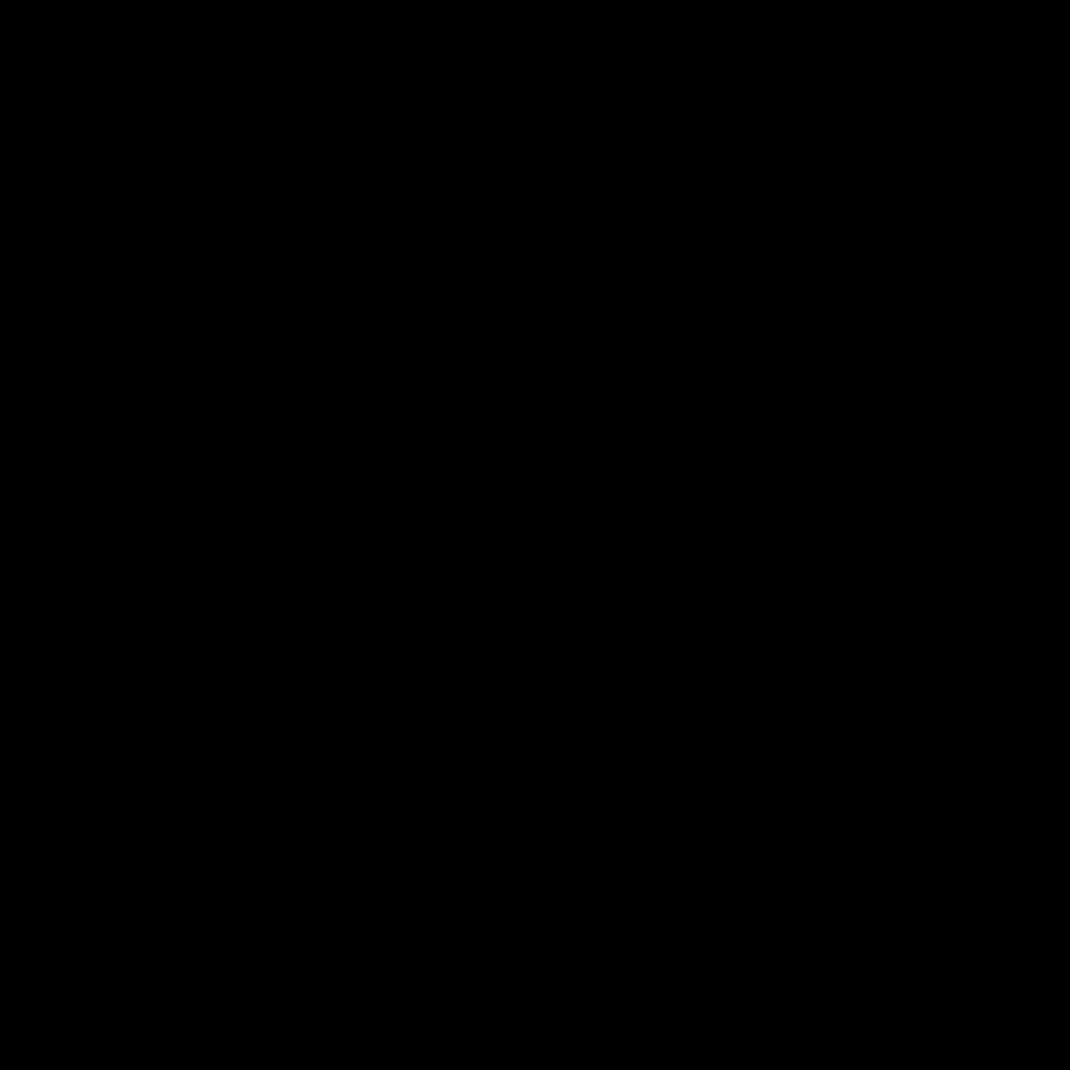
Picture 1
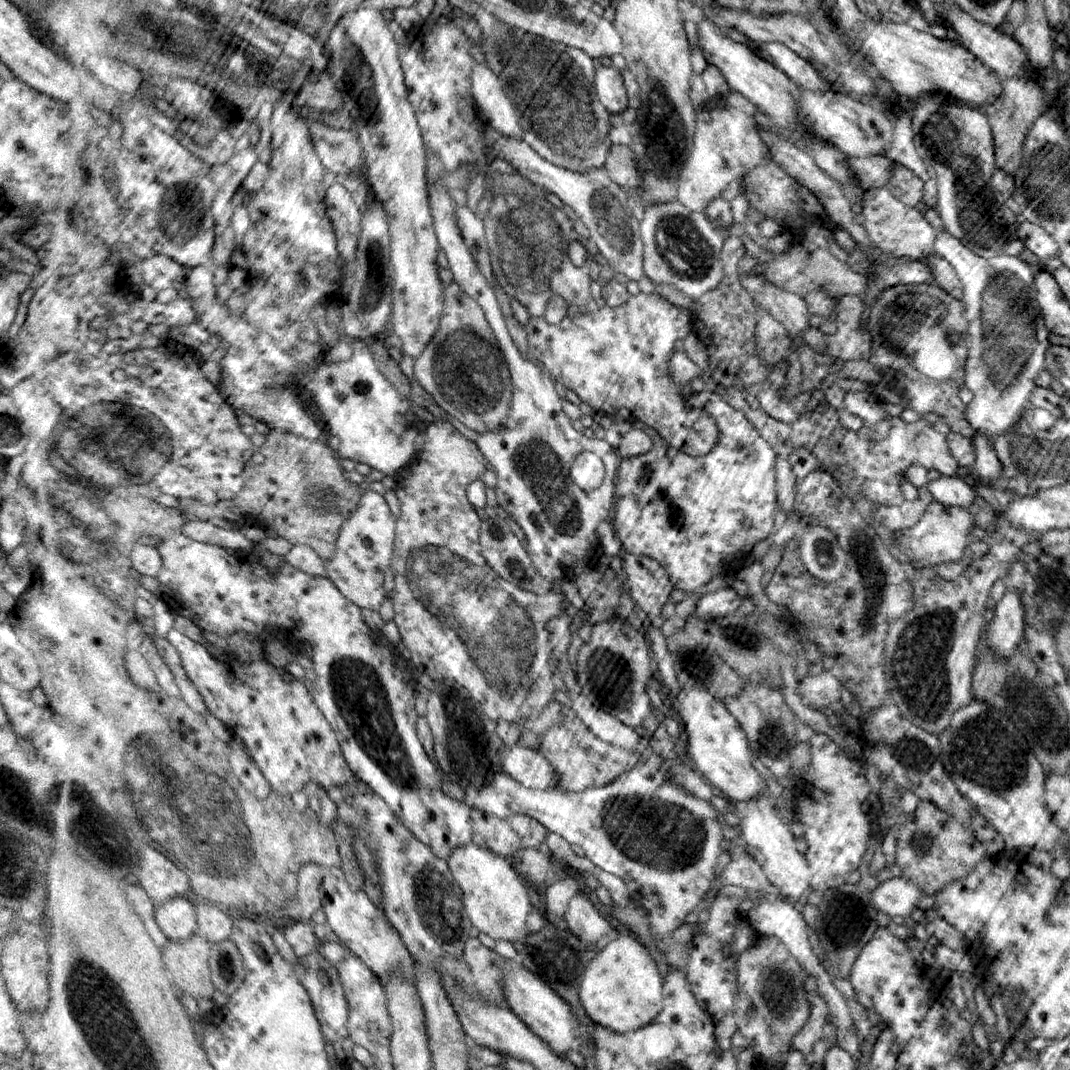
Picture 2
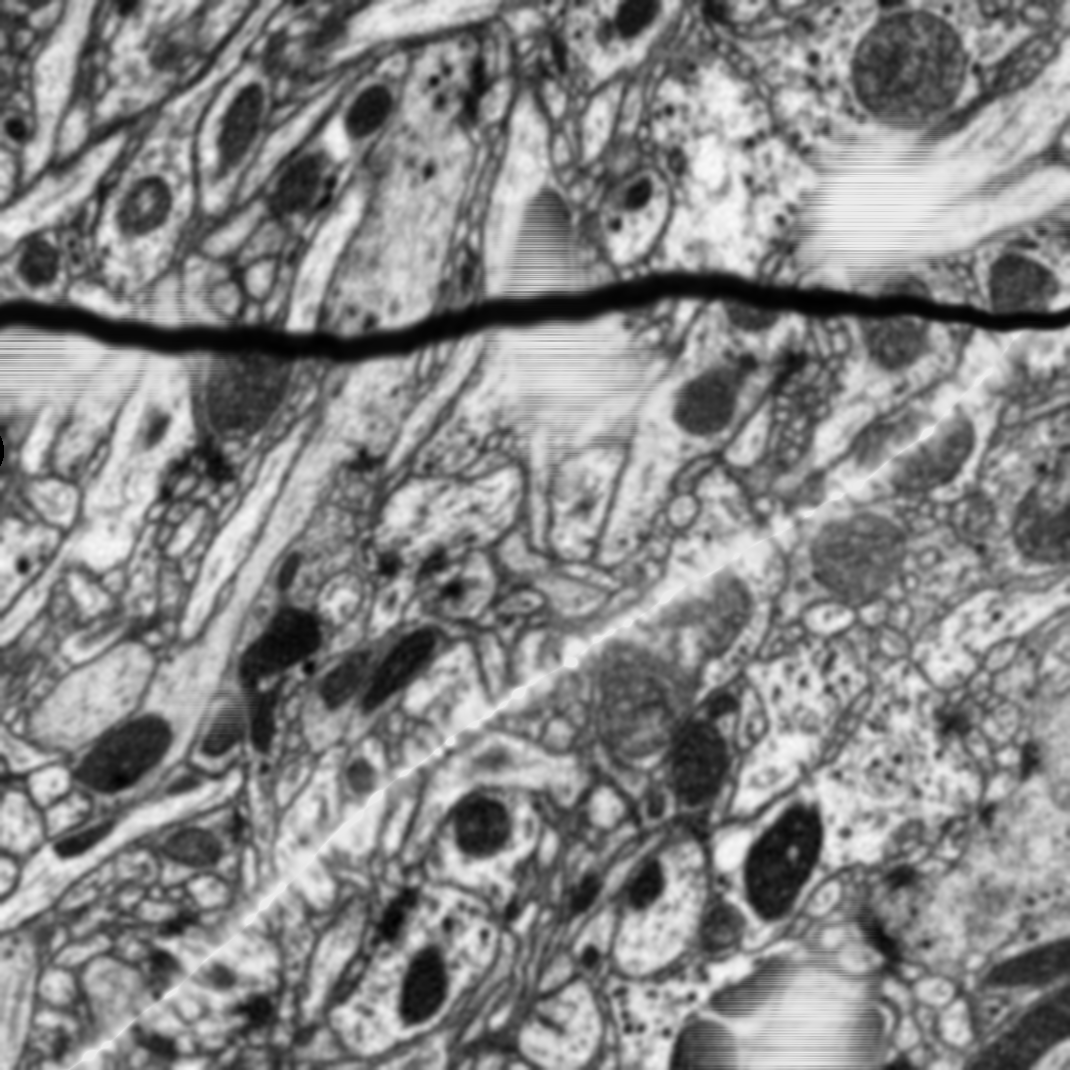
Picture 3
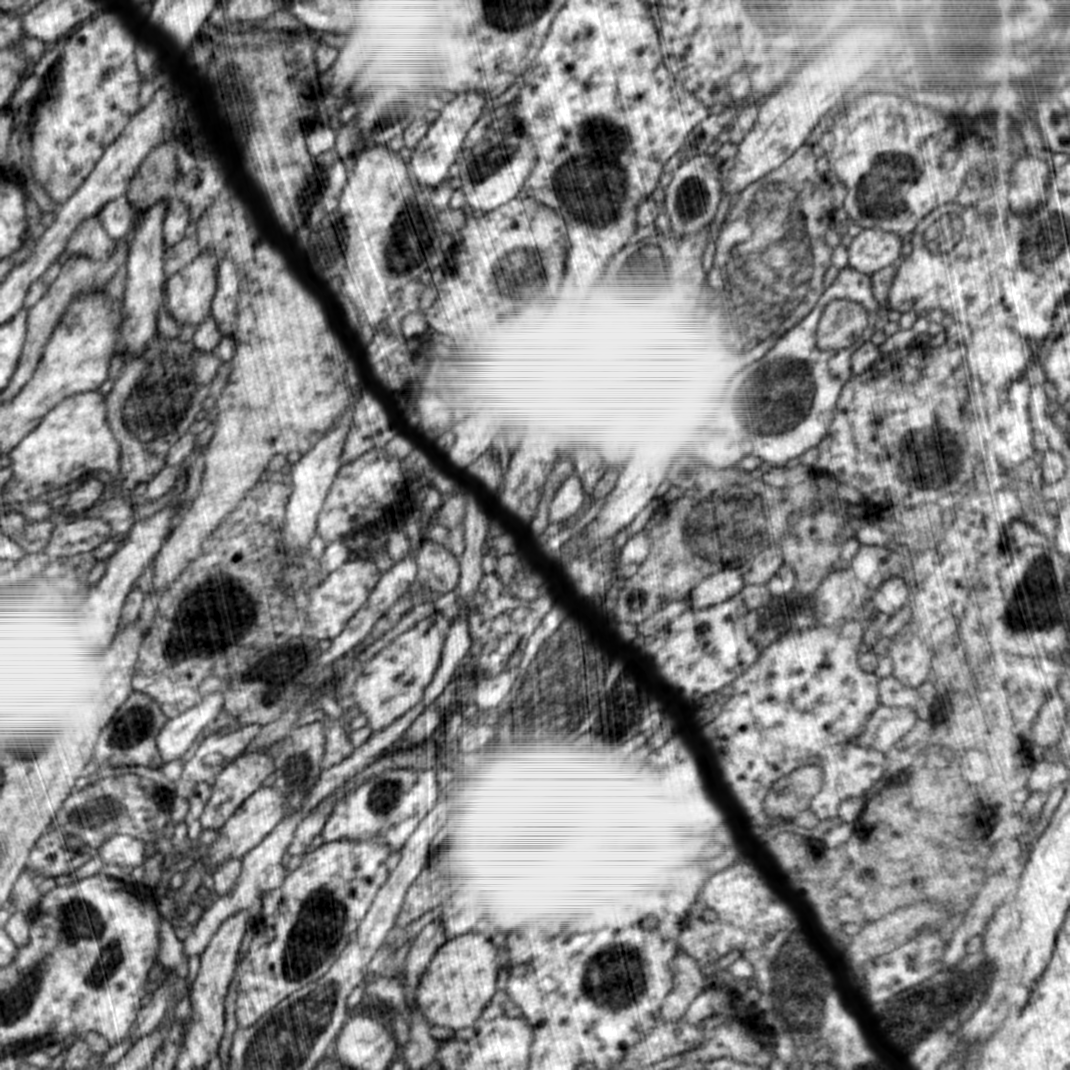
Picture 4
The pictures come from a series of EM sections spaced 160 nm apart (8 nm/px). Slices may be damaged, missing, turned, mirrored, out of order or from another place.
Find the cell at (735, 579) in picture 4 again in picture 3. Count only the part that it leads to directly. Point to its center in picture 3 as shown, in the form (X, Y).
(824, 620)

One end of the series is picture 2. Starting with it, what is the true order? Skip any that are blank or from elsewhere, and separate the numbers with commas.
2, 3, 4

